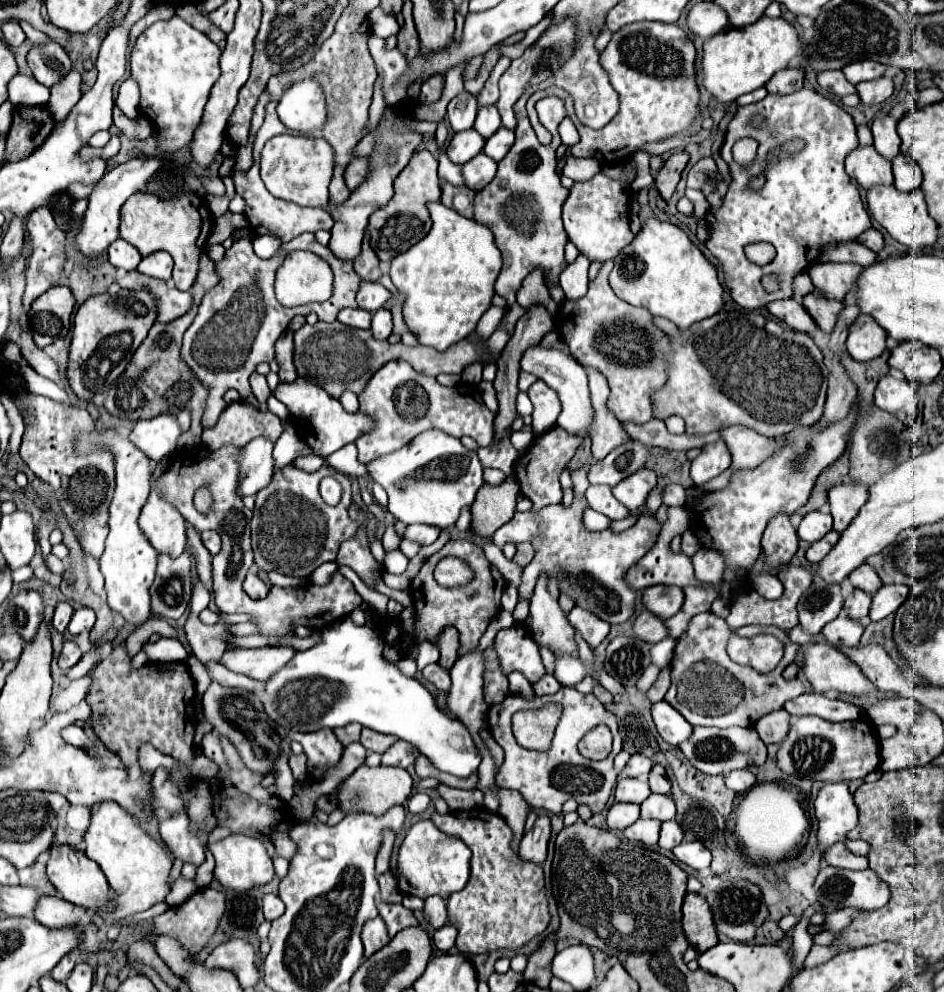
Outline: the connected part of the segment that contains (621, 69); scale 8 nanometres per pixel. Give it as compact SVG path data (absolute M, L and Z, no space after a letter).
M630 23L630 25L624 25L624 27L620 29L620 31L616 31L616 33L612 33L612 39L610 39L610 43L608 43L608 47L606 47L606 49L602 51L602 55L600 55L600 65L602 65L602 67L606 69L606 73L608 73L608 77L610 77L610 85L612 85L612 87L616 89L616 93L620 95L620 109L618 109L618 113L616 113L616 117L614 117L614 119L612 119L612 121L610 121L610 123L608 123L606 127L602 127L602 129L598 129L598 131L594 131L594 129L590 129L590 127L584 127L584 125L582 125L582 123L578 121L578 117L574 115L574 107L572 107L572 99L570 99L570 95L568 95L568 93L564 93L562 89L544 89L544 90L538 90L535 93L533 93L529 97L526 104L527 114L528 114L528 105L530 105L530 101L532 101L532 99L538 99L539 101L540 99L548 95L556 95L556 97L560 97L560 99L564 101L564 107L566 107L566 113L568 113L568 117L572 119L572 123L576 125L576 129L578 129L578 133L580 133L580 143L572 147L572 155L574 155L574 157L596 157L596 159L598 159L598 161L600 161L602 165L624 165L624 163L626 163L626 159L628 159L628 157L630 157L630 155L632 155L634 151L638 151L638 149L640 149L640 147L642 147L644 143L650 143L650 141L662 141L662 139L666 139L666 137L672 137L672 135L682 135L682 133L684 133L684 131L688 131L688 127L692 125L692 121L694 121L694 117L696 117L696 113L698 113L698 99L700 99L700 95L698 95L698 87L696 87L696 79L694 79L694 59L696 59L696 49L694 49L694 45L692 45L692 41L690 41L690 39L686 37L686 33L684 33L684 31L682 31L682 29L678 27L678 25L674 25L674 23L672 23L672 25L670 25L670 23Z

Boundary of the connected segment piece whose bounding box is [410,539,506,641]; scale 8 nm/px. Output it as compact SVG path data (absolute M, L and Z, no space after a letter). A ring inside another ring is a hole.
M452 539L448 541L436 555L432 555L422 569L418 571L418 575L412 579L410 585L410 593L414 599L414 611L416 611L416 621L420 623L420 627L426 633L426 641L436 641L436 637L440 637L440 633L446 627L456 627L456 629L486 629L490 625L490 621L496 617L496 613L500 611L500 595L506 587L506 579L498 573L498 569L486 559L485 554L478 545L466 541L466 539ZM442 557L462 557L466 559L474 571L476 577L472 583L468 583L468 587L460 587L460 589L446 589L440 587L434 577L432 571L436 567L436 563Z

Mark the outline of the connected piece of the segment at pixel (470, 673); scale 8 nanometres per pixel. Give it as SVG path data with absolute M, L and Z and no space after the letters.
M478 651L460 657L450 669L452 689L448 691L446 707L472 735L478 735L478 731L486 727L488 705L482 697L482 673L484 663L482 653Z

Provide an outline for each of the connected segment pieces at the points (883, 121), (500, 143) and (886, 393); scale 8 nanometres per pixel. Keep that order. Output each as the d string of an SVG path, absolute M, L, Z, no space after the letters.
M880 117L872 123L872 135L874 135L874 149L888 161L892 161L900 153L900 137L896 133L896 121L892 117Z
M500 127L484 145L484 153L494 159L500 161L504 159L504 155L510 151L510 147L514 145L514 131L508 131L504 127Z
M890 368L889 375L884 375L876 387L876 407L880 407L882 411L888 413L906 413L906 415L914 415L918 413L918 399L916 399L916 389L904 374L894 368Z

